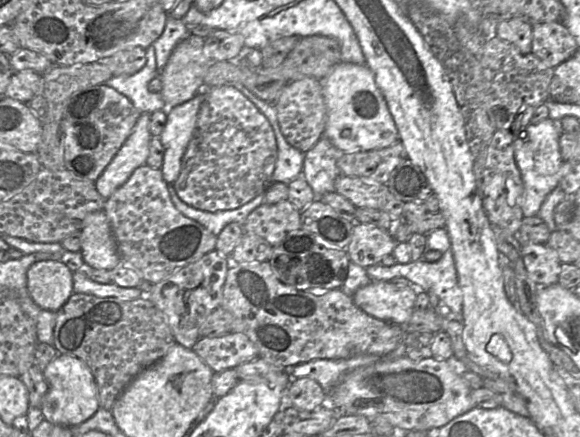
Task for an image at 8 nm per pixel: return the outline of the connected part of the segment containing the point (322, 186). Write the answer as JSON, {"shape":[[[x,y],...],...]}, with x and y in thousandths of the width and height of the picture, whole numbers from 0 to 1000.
{"shape":[[[557,311],[524,352],[526,366],[519,405],[528,412],[545,451],[578,439],[578,412],[588,400],[581,371],[595,350]]]}

